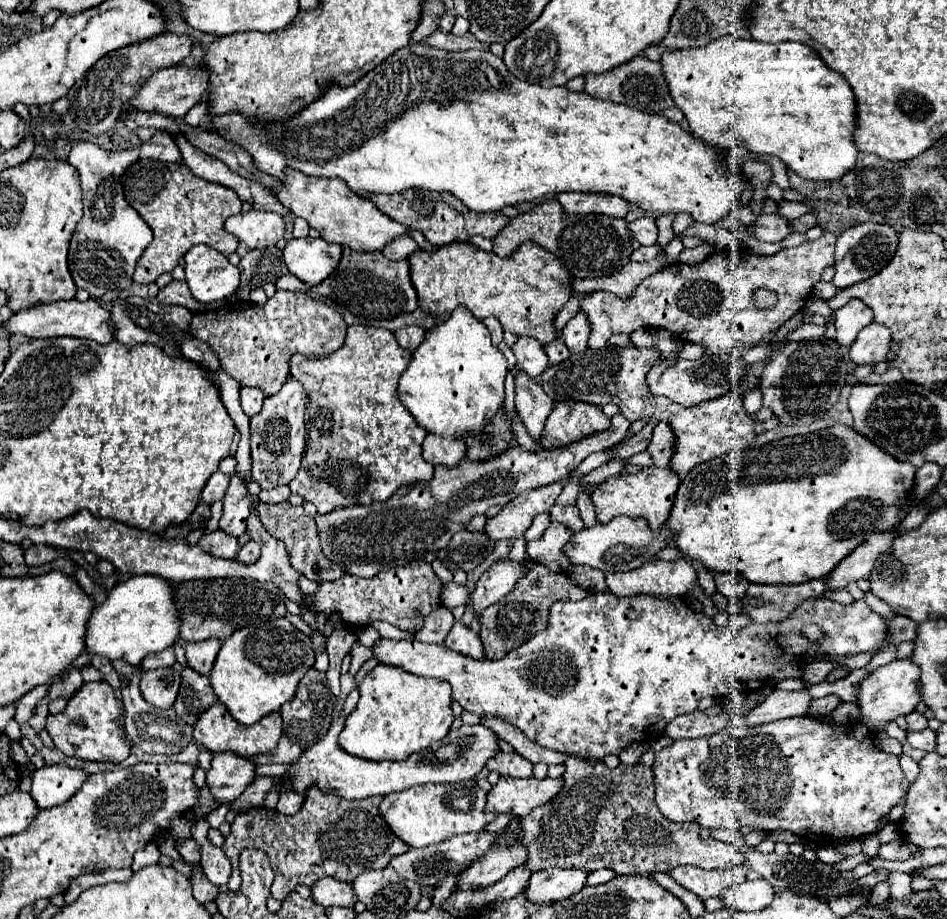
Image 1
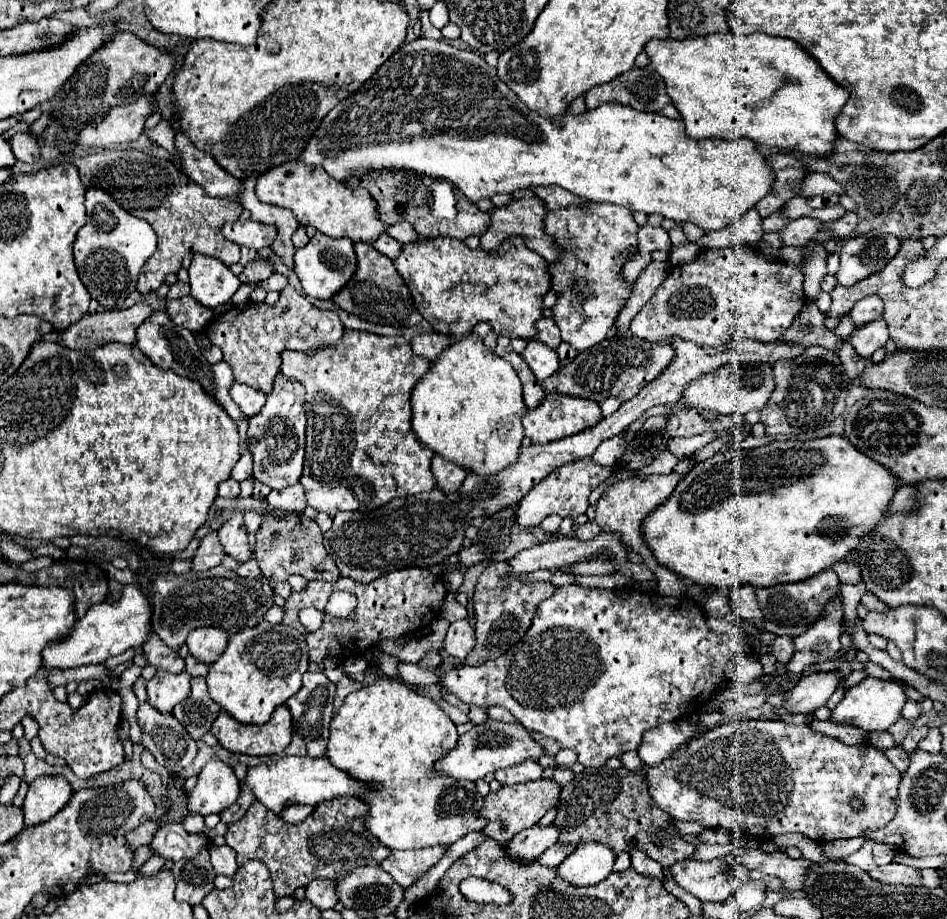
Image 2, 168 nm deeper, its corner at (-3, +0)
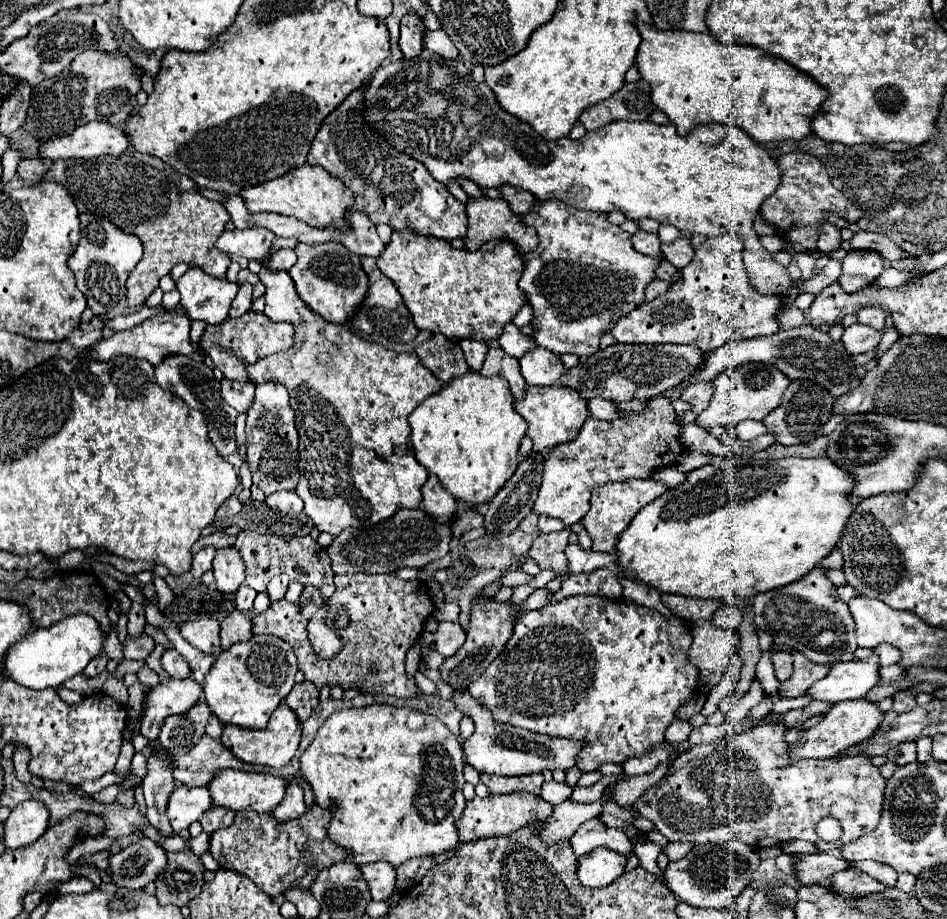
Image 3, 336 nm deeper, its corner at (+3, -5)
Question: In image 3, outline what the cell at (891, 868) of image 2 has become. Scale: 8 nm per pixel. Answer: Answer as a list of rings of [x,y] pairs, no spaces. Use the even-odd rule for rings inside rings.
[[[856,870],[834,874],[830,878],[830,888],[844,898],[862,898],[862,896],[870,896],[884,890],[884,886],[878,880]]]

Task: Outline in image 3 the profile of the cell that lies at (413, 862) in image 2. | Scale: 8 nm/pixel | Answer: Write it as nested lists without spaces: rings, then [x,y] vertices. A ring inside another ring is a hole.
[[[378,862],[378,864],[366,864],[366,868],[360,868],[362,876],[370,888],[370,896],[372,900],[386,900],[394,886],[396,886],[396,868],[392,864],[386,862]]]

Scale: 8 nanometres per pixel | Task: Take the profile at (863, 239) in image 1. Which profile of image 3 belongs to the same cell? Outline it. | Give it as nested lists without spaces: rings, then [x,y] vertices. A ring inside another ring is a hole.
[[[852,250],[842,262],[842,276],[838,278],[838,284],[844,292],[858,292],[866,286],[870,286],[880,272],[884,270],[884,260],[876,252],[860,252]]]

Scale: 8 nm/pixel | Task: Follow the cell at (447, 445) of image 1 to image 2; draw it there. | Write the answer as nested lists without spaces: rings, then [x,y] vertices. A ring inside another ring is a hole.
[[[438,453],[432,457],[432,473],[436,477],[438,487],[442,491],[448,491],[448,493],[456,491],[460,487],[460,483],[464,481],[464,475],[466,475],[466,471],[460,465],[448,461],[446,457],[442,457]]]

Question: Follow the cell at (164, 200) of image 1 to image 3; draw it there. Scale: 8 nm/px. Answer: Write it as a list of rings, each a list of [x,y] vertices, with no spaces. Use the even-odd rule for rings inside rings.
[[[132,154],[100,156],[98,160],[58,160],[50,166],[48,178],[68,188],[68,192],[72,194],[72,198],[78,206],[78,212],[106,216],[122,232],[128,232],[128,234],[134,234],[140,238],[140,242],[144,246],[144,256],[140,260],[140,266],[136,266],[126,280],[126,300],[128,300],[130,308],[144,306],[146,298],[158,288],[158,280],[162,276],[166,276],[180,262],[196,264],[210,276],[226,274],[226,270],[230,266],[230,256],[214,248],[214,242],[224,232],[224,224],[230,220],[226,208],[220,202],[204,198],[202,194],[180,192],[174,186],[166,186],[162,178],[156,178],[156,172],[152,166],[136,160]]]

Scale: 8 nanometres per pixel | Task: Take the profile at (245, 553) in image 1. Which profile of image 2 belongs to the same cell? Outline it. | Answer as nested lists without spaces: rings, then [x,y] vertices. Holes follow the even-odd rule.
[[[248,559],[246,563],[240,563],[238,567],[236,567],[236,573],[240,573],[242,577],[260,577],[260,567],[258,567],[258,563],[256,563],[256,559]]]

